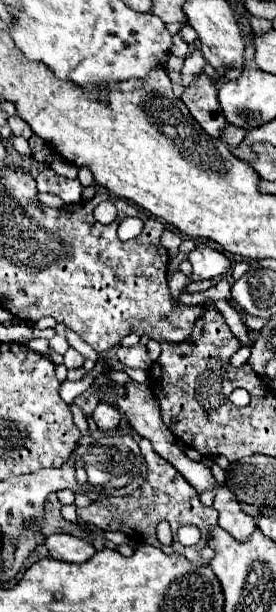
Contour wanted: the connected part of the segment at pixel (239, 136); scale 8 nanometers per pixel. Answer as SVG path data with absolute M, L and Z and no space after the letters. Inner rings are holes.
M227 124L225 130L223 130L223 140L229 144L229 146L239 146L241 140L245 138L245 130L243 128L237 128L233 124Z

